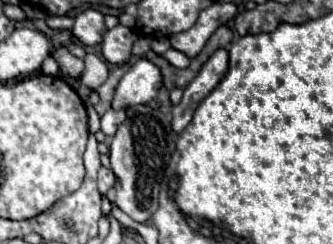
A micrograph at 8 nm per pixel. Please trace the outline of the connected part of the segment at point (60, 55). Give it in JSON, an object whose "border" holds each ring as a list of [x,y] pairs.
{"border":[[[55,47],[51,55],[59,65],[59,71],[61,71],[59,77],[63,77],[63,79],[79,79],[79,75],[83,75],[83,67],[85,67],[83,59],[75,57],[67,47]]]}

